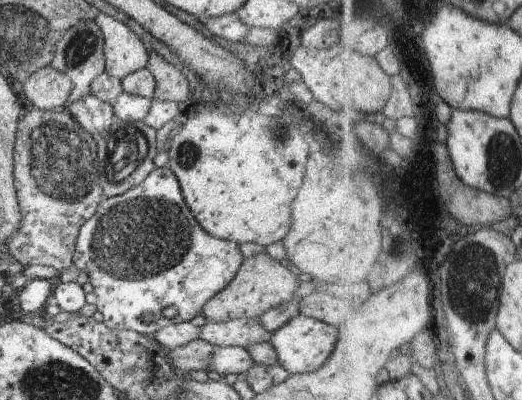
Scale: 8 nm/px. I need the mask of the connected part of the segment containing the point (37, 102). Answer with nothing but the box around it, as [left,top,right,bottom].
[24,65,72,110]

